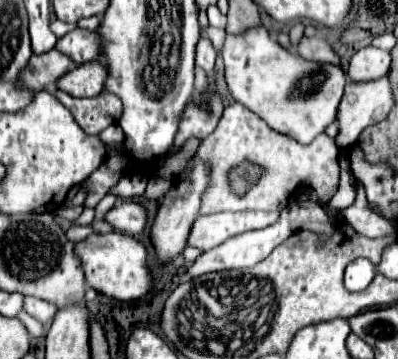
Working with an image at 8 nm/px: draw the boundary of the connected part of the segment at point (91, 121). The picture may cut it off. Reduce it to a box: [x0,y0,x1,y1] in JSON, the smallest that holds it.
[52,89,122,135]

